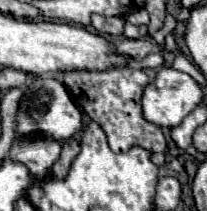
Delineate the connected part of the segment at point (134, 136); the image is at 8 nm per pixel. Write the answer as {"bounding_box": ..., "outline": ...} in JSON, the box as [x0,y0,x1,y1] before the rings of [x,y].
{"bounding_box":[64,67,166,153],"outline":[[[120,67],[114,71],[102,71],[102,73],[72,71],[72,73],[64,73],[64,85],[74,95],[78,107],[102,127],[102,131],[108,137],[108,145],[114,153],[126,153],[134,145],[154,153],[166,151],[166,139],[162,129],[142,119],[140,97],[144,87],[148,85],[148,75],[144,71],[130,69],[130,67]]]}

